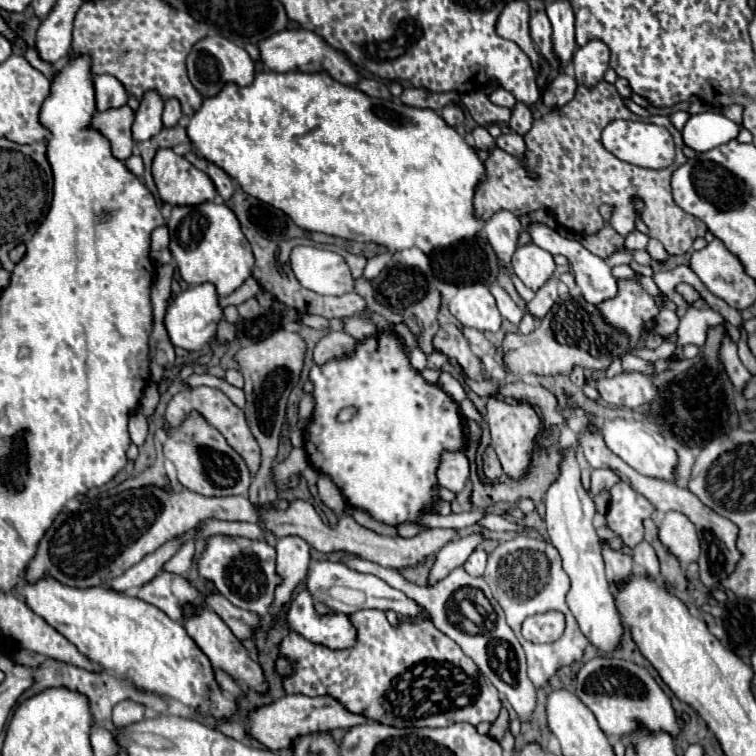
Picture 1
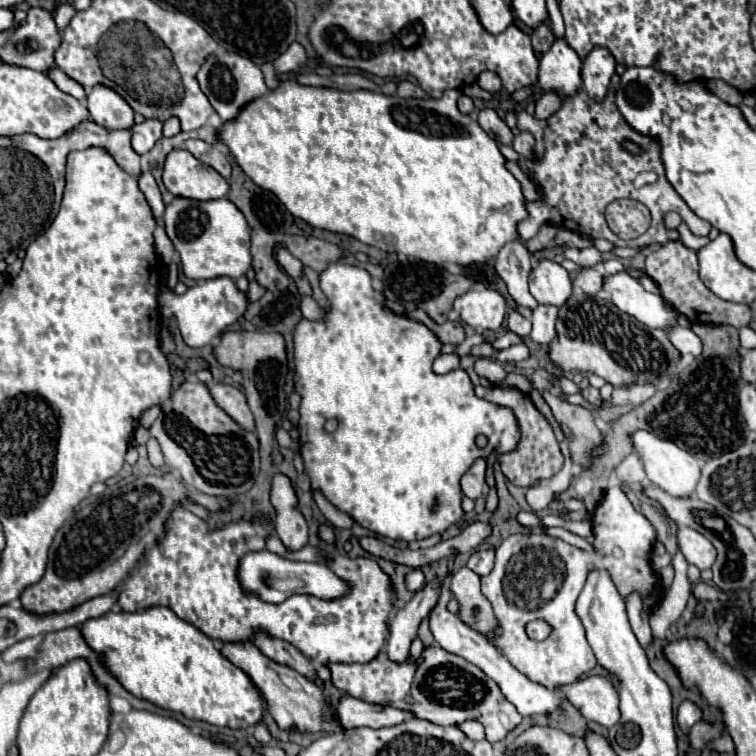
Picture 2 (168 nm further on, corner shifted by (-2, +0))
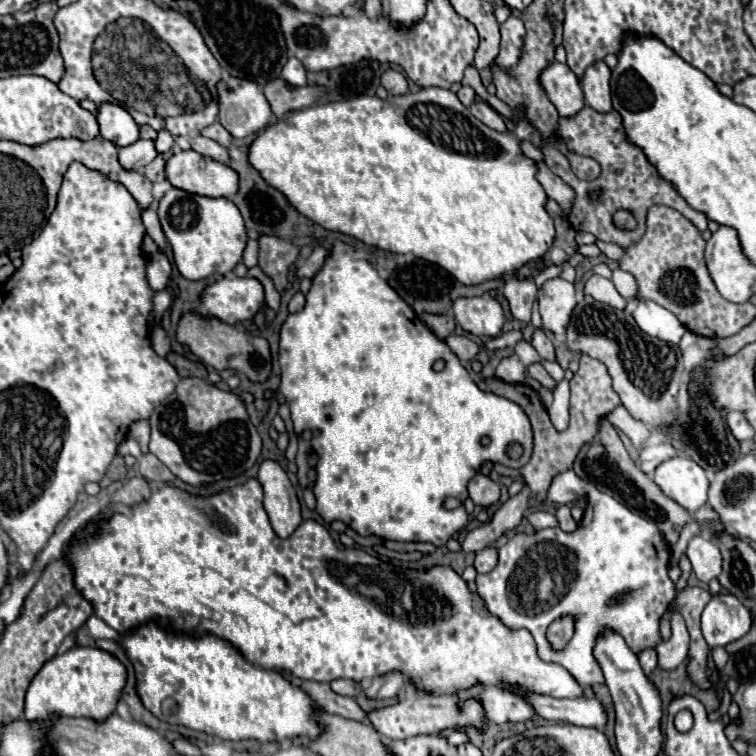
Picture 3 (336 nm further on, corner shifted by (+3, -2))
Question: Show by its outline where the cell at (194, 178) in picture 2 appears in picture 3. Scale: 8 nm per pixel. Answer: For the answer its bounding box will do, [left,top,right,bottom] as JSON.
[166,150,238,198]

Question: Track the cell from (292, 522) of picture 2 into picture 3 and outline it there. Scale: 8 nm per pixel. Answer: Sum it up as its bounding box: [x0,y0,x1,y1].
[258,460,302,538]

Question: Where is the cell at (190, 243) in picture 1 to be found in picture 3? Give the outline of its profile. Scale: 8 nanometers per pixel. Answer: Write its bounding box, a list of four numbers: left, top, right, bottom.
[158,188,246,280]

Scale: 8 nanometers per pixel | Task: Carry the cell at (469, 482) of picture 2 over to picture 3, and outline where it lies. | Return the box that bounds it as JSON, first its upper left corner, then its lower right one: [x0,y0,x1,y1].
[468,474,500,508]

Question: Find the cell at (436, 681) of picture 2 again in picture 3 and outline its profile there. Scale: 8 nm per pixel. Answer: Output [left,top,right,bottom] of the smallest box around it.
[466,684,536,724]

